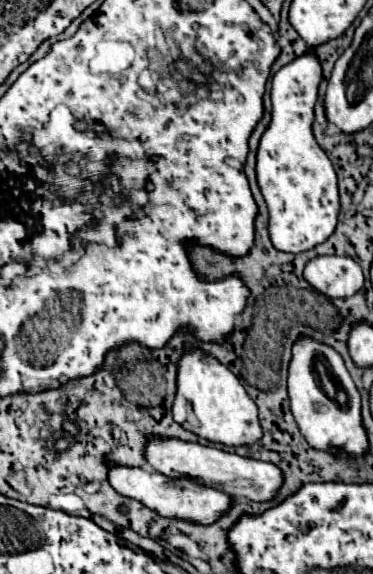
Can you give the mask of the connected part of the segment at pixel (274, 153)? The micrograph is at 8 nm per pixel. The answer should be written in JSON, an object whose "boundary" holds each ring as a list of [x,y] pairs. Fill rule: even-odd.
{"boundary":[[[296,58],[274,74],[272,122],[258,146],[256,176],[270,212],[270,240],[278,250],[292,254],[322,244],[334,232],[340,212],[336,172],[312,136],[312,108],[318,98],[320,80],[322,68],[316,58]]]}

